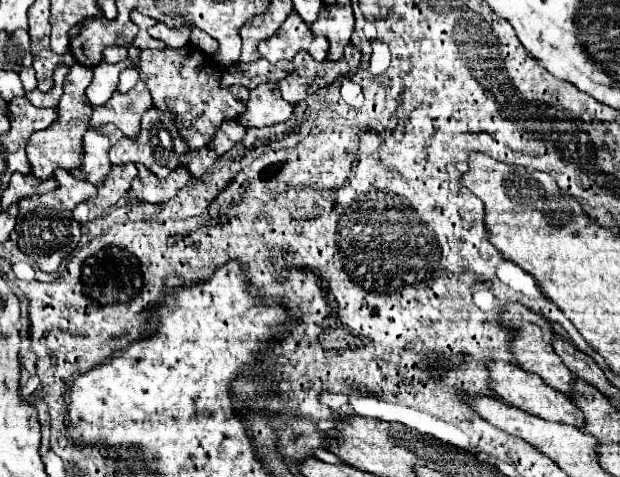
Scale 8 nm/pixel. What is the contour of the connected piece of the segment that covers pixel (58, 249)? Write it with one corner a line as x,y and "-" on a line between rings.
58,169
54,177
60,181
58,189
46,193
46,195
34,195
28,199
22,199
18,203
20,213
16,217
16,235
18,235
18,247
20,251
30,257
42,271
54,273
58,271
58,265
66,255
74,251
74,247
80,243
80,223
74,221
72,209
90,197
98,193
94,185
88,181
80,181
72,177
68,171

